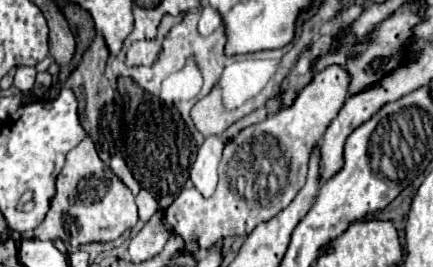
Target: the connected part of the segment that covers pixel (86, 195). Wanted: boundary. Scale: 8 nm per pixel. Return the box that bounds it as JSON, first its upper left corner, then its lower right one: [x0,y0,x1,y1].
[24,136,138,246]

